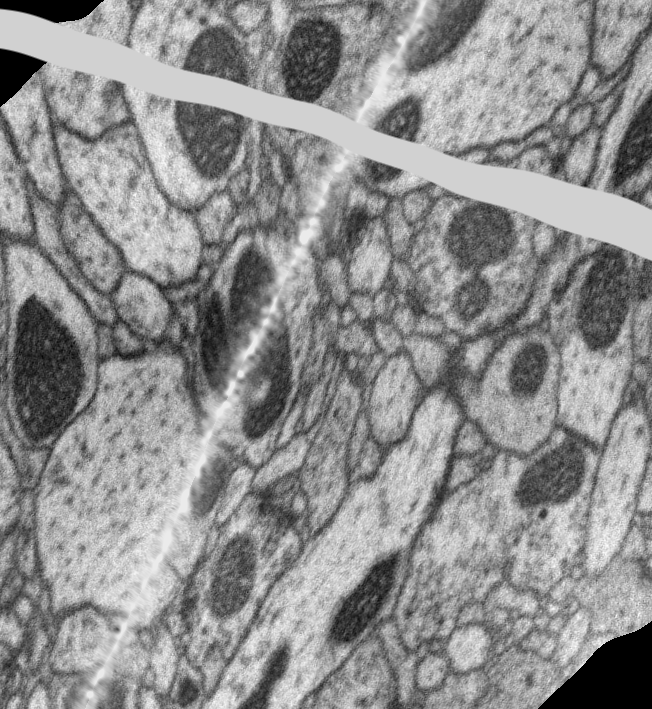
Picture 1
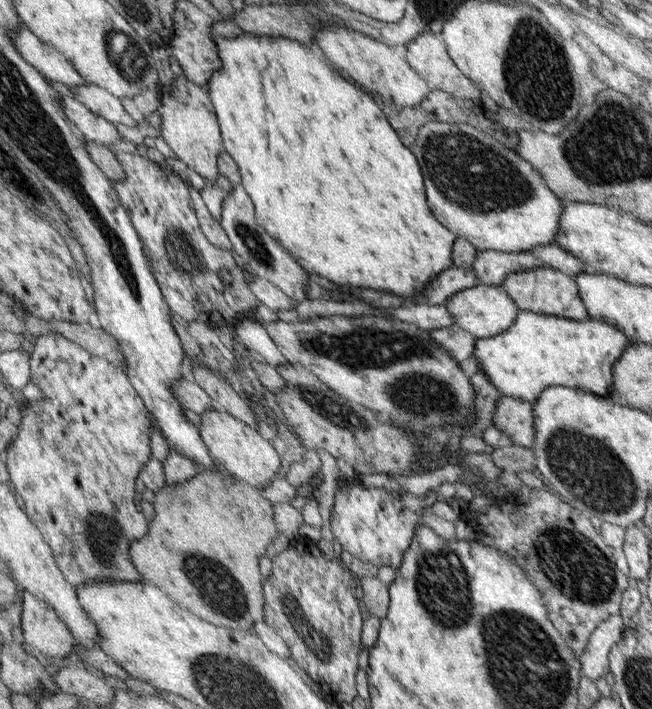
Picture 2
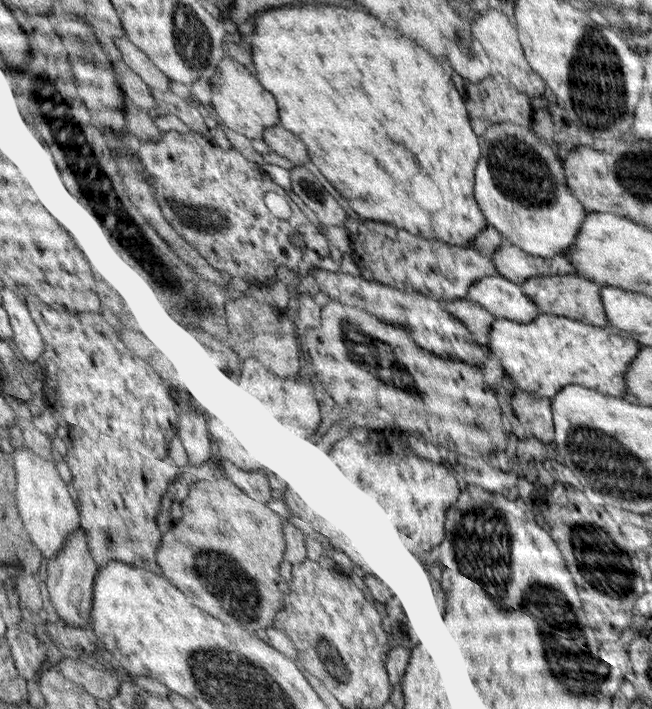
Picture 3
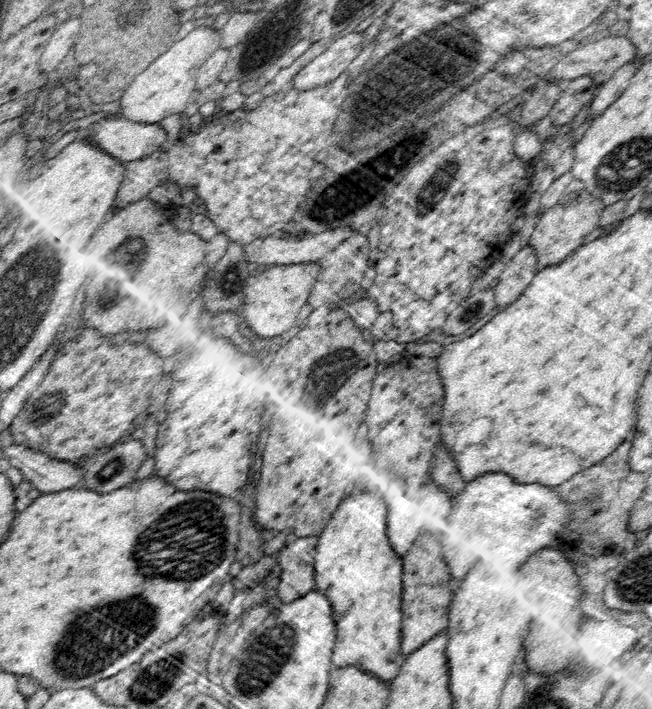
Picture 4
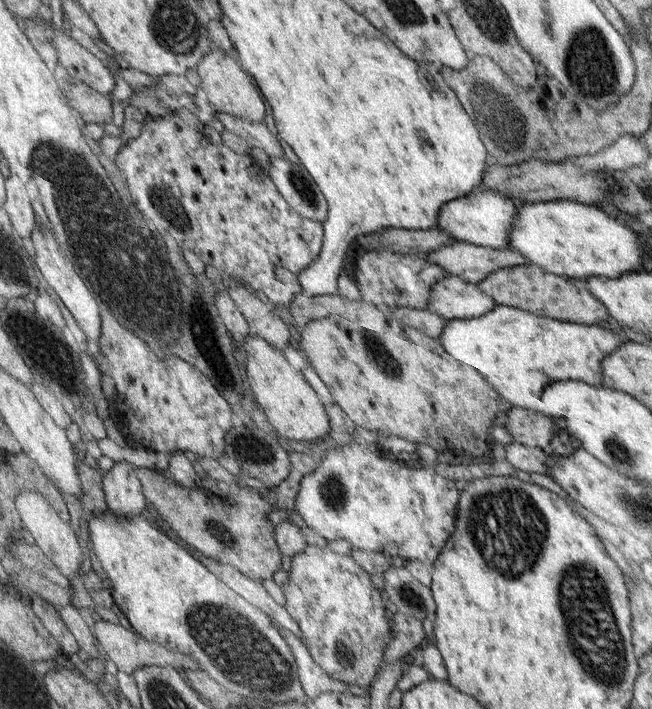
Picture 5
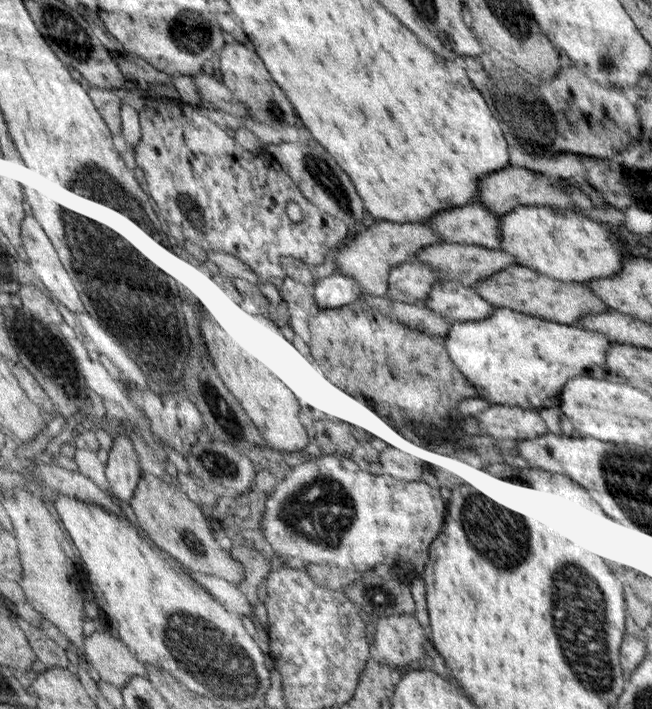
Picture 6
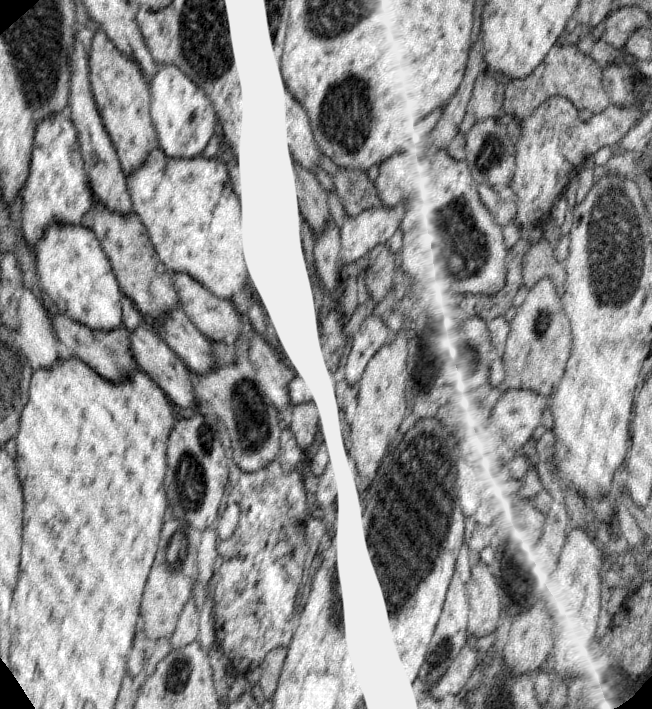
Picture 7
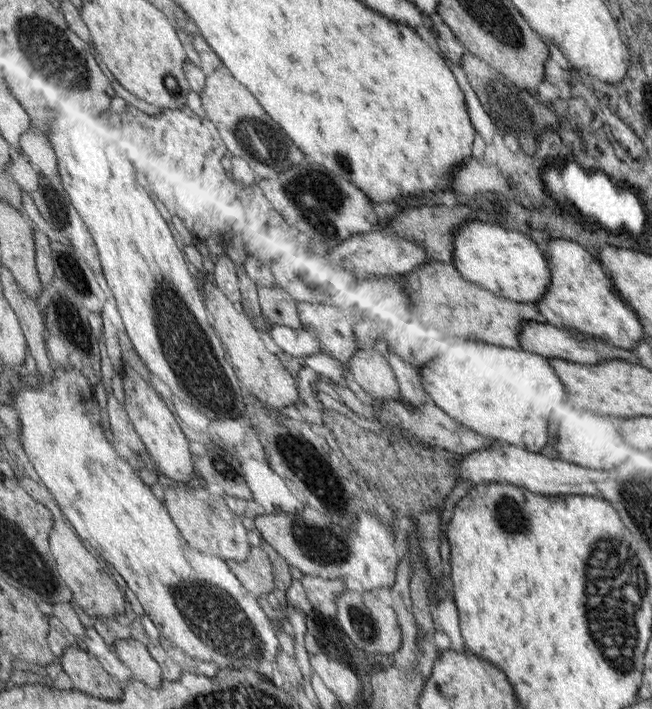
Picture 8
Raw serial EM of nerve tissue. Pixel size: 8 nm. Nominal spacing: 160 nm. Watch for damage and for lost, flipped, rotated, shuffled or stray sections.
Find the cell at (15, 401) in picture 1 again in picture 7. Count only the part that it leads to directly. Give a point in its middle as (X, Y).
(153, 355)

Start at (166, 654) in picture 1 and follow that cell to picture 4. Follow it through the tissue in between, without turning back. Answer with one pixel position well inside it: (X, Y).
(608, 95)

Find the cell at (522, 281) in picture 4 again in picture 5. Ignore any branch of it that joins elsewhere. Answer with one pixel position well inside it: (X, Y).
(255, 135)

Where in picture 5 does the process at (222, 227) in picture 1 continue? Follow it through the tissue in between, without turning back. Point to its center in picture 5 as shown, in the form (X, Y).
(529, 429)

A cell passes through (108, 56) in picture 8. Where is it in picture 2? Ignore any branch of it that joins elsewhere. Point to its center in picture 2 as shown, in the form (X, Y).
(81, 24)

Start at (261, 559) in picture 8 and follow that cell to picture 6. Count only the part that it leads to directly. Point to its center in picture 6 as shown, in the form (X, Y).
(257, 568)

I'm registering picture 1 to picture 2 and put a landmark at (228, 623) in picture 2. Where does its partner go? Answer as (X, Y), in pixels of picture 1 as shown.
(549, 341)

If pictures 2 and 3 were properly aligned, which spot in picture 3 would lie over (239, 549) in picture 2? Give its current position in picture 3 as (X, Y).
(249, 550)

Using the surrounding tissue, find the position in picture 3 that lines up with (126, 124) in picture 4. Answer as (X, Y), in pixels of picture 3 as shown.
(76, 544)

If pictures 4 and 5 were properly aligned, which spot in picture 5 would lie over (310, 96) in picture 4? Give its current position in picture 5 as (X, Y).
(91, 319)

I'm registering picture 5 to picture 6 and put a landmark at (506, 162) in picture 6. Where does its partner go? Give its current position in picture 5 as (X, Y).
(486, 169)

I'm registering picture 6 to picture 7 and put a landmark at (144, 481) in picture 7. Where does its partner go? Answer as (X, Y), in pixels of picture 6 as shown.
(353, 139)

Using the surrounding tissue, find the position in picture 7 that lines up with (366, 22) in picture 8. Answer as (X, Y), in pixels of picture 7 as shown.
(28, 545)

